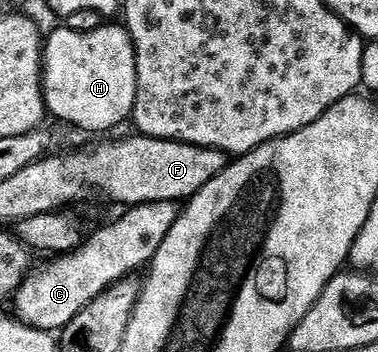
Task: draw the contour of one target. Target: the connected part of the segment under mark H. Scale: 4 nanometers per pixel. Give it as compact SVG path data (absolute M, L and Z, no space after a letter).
M110 22L107 23L105 26L101 28L97 28L96 30L92 30L91 32L77 32L76 30L72 30L71 28L65 27L65 26L59 26L58 29L55 30L54 33L51 34L51 36L47 35L44 40L44 51L42 54L42 100L46 104L46 110L47 113L52 117L55 116L58 120L63 120L66 124L75 124L78 128L83 128L86 132L106 132L102 134L110 134L113 132L110 132L113 130L113 128L118 128L121 126L122 123L129 121L131 117L133 117L134 114L134 103L136 102L136 90L138 89L138 75L136 74L136 54L134 53L134 40L131 38L129 32L126 31L125 27L121 23L114 24L118 22Z

